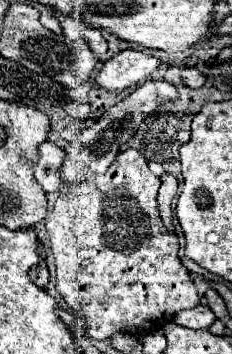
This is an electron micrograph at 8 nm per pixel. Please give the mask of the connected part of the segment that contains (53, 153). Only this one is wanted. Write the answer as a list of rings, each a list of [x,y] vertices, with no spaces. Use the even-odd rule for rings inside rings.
[[[43,142],[39,146],[39,160],[35,164],[35,178],[43,186],[45,192],[57,192],[61,186],[59,180],[59,168],[65,160],[63,148],[59,148],[53,142]]]

